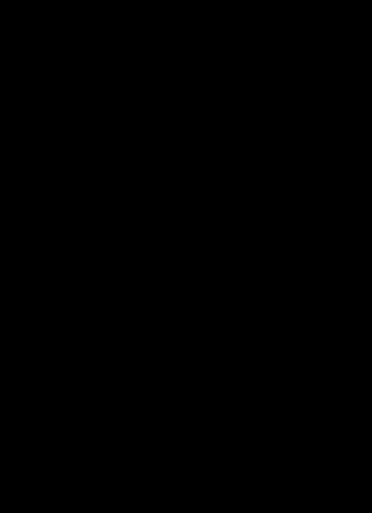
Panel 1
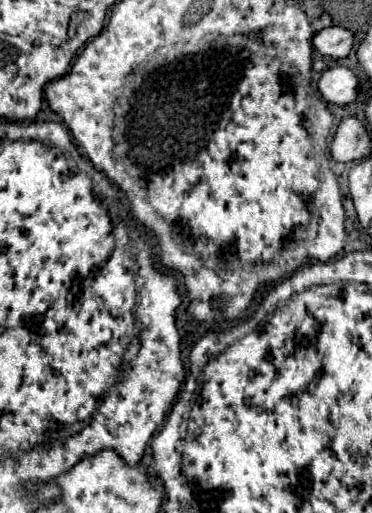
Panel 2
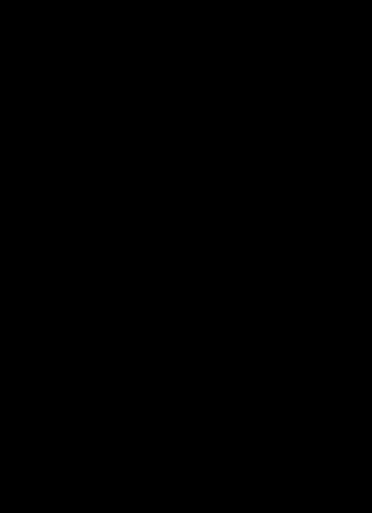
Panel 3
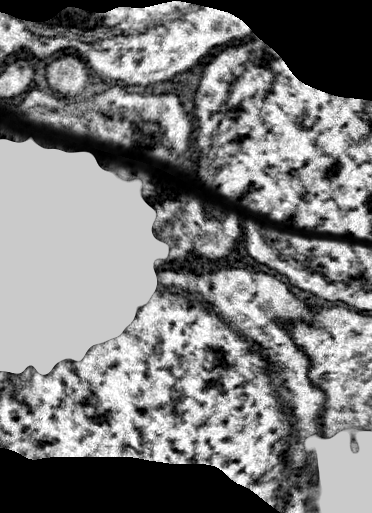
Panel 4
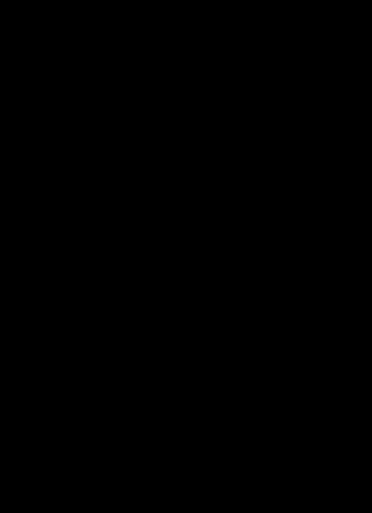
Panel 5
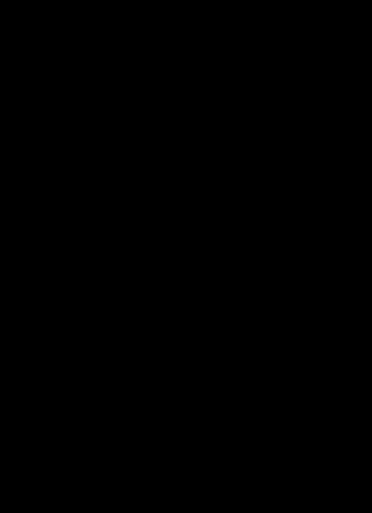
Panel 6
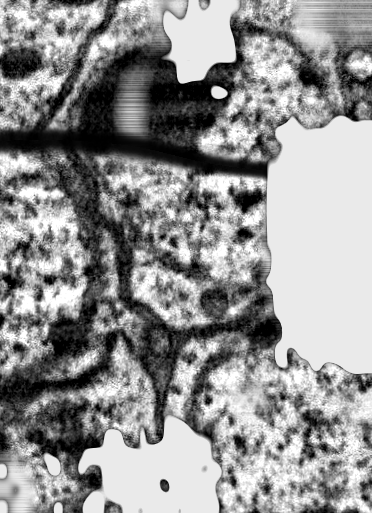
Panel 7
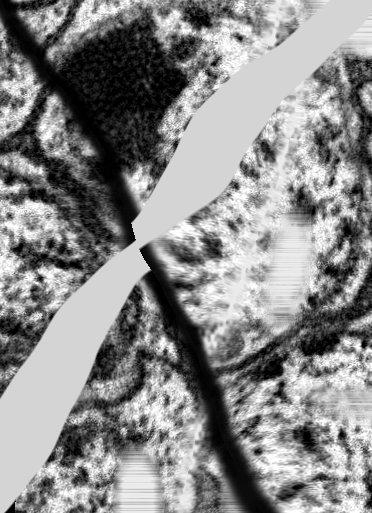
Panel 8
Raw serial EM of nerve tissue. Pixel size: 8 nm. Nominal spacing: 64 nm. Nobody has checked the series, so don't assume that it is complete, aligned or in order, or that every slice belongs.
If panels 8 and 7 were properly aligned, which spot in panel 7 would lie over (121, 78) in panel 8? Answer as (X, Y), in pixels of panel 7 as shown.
(162, 87)

